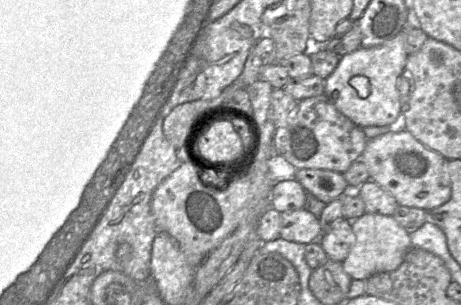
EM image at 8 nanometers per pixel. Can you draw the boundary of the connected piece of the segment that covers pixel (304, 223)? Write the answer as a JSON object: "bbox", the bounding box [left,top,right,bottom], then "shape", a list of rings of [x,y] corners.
{"bbox":[280,209,322,244],"shape":[[[305,209],[281,213],[280,237],[284,240],[309,244],[322,236],[319,218]]]}

